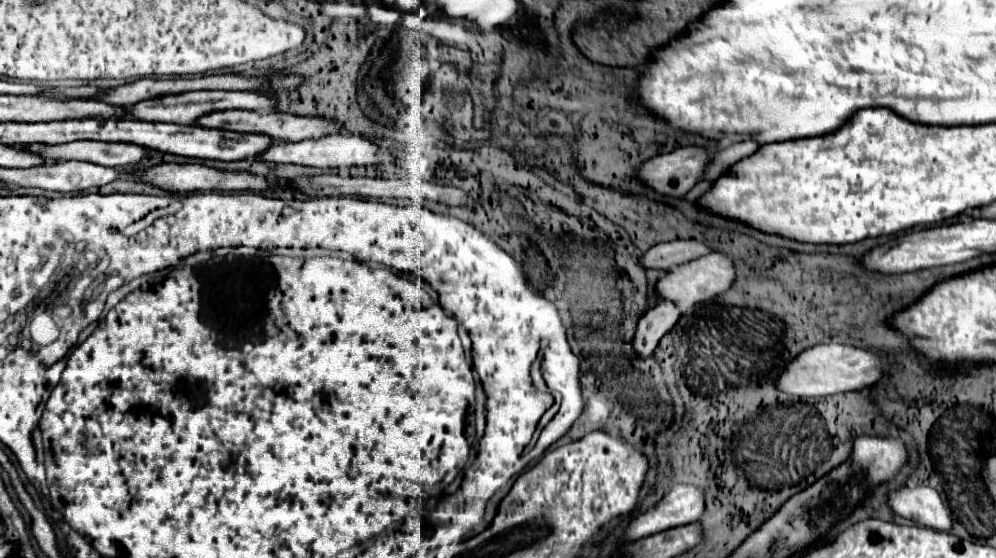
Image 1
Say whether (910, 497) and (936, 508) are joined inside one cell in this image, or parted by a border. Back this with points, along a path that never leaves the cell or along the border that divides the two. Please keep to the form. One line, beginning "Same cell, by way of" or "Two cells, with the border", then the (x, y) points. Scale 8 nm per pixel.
Same cell, by way of (922, 495)

